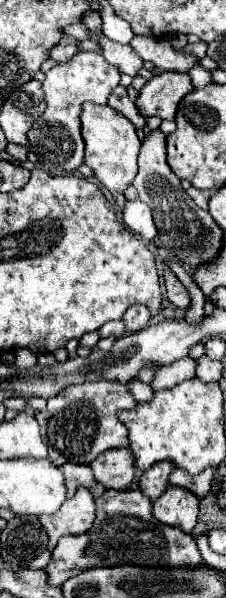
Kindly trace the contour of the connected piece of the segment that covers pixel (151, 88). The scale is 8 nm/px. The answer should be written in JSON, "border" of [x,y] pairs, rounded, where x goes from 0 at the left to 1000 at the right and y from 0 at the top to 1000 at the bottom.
{"border":[[[699,120],[637,140],[611,161],[611,181],[664,197],[708,194],[717,201],[770,201],[796,167],[858,151],[841,124],[823,120]]]}

